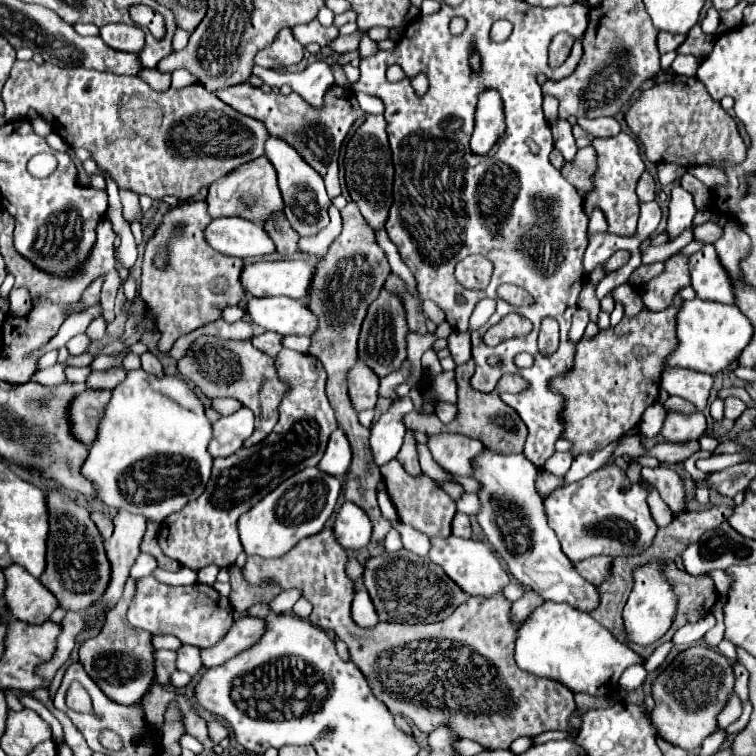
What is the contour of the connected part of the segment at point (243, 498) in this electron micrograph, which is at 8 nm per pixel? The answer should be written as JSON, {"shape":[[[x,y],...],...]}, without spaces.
{"shape":[[[282,348],[276,356],[276,368],[280,378],[290,384],[290,392],[280,403],[279,420],[272,432],[276,438],[264,438],[252,448],[240,448],[226,458],[216,458],[206,492],[186,504],[180,512],[168,516],[160,525],[158,542],[163,553],[182,566],[192,570],[200,570],[208,564],[220,568],[232,566],[242,552],[236,528],[238,518],[288,476],[302,468],[316,466],[324,456],[330,434],[338,428],[334,410],[324,392],[326,372],[322,370],[320,360],[310,354]]]}

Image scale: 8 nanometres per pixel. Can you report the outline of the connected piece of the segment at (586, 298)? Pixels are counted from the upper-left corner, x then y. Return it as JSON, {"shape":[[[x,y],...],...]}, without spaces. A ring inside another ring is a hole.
{"shape":[[[586,280],[584,283],[582,292],[578,298],[578,306],[588,310],[592,322],[598,322],[600,301],[596,297],[596,288],[592,286],[589,280]]]}

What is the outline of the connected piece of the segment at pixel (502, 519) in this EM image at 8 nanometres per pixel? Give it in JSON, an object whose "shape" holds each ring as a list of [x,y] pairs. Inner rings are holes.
{"shape":[[[484,450],[476,458],[474,472],[474,478],[482,482],[482,490],[478,494],[482,502],[478,522],[494,550],[506,560],[508,570],[524,588],[530,586],[544,600],[566,602],[582,612],[590,612],[598,604],[596,588],[588,584],[588,580],[580,580],[572,562],[564,556],[556,534],[548,526],[542,508],[544,500],[534,488],[536,472],[536,466],[522,454],[504,456]]]}

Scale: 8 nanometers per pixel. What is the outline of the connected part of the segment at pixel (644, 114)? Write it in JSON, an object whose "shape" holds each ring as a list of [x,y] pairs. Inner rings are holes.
{"shape":[[[674,76],[672,82],[662,82],[644,90],[642,96],[626,112],[628,128],[644,144],[646,158],[652,162],[678,162],[682,166],[694,164],[742,164],[746,158],[746,144],[742,142],[736,122],[722,110],[720,102],[712,100],[698,78]]]}

